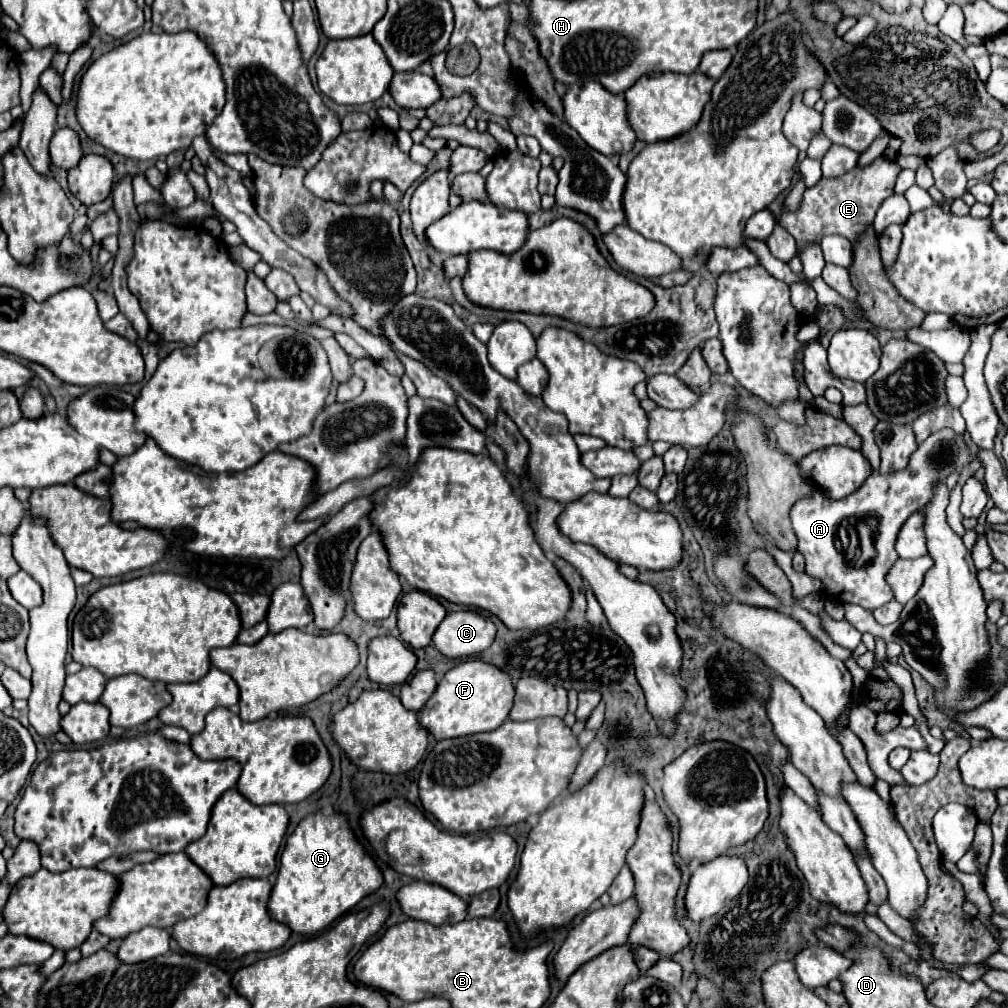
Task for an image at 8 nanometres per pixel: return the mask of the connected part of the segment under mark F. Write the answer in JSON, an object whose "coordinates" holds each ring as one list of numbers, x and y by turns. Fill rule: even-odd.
{"coordinates":[[468,660,460,662,458,666,450,668,444,674,430,700,418,712,418,718,420,726,424,726,424,730,428,730,434,740,458,738,496,730,508,718,512,702,514,702,514,684,512,678,508,678,508,674,486,662]]}

